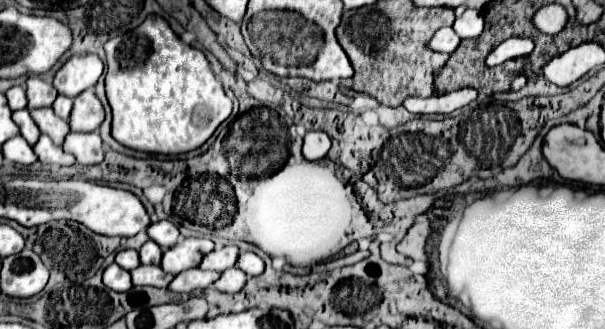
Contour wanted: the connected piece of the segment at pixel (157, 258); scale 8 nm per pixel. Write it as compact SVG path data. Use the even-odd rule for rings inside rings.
M147 240L147 242L141 246L139 254L141 254L141 264L155 264L155 266L161 264L161 254L163 254L163 252L161 252L159 244L153 242L153 240Z

